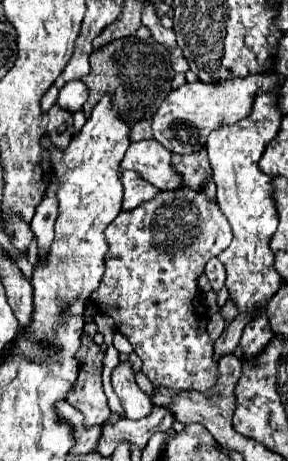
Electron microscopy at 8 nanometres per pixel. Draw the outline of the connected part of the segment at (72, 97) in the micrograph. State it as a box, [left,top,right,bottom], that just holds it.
[58,81,88,113]

